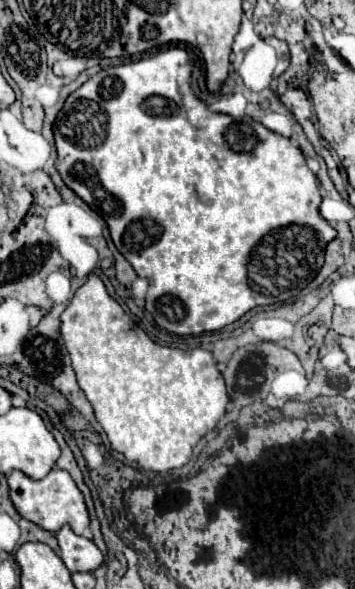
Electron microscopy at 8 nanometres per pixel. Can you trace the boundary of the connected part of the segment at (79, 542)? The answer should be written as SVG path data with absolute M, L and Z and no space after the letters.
M64 525L56 533L56 539L60 545L60 557L72 573L74 571L94 571L96 567L104 563L104 555L98 551L98 547L90 539L72 533L68 525Z

